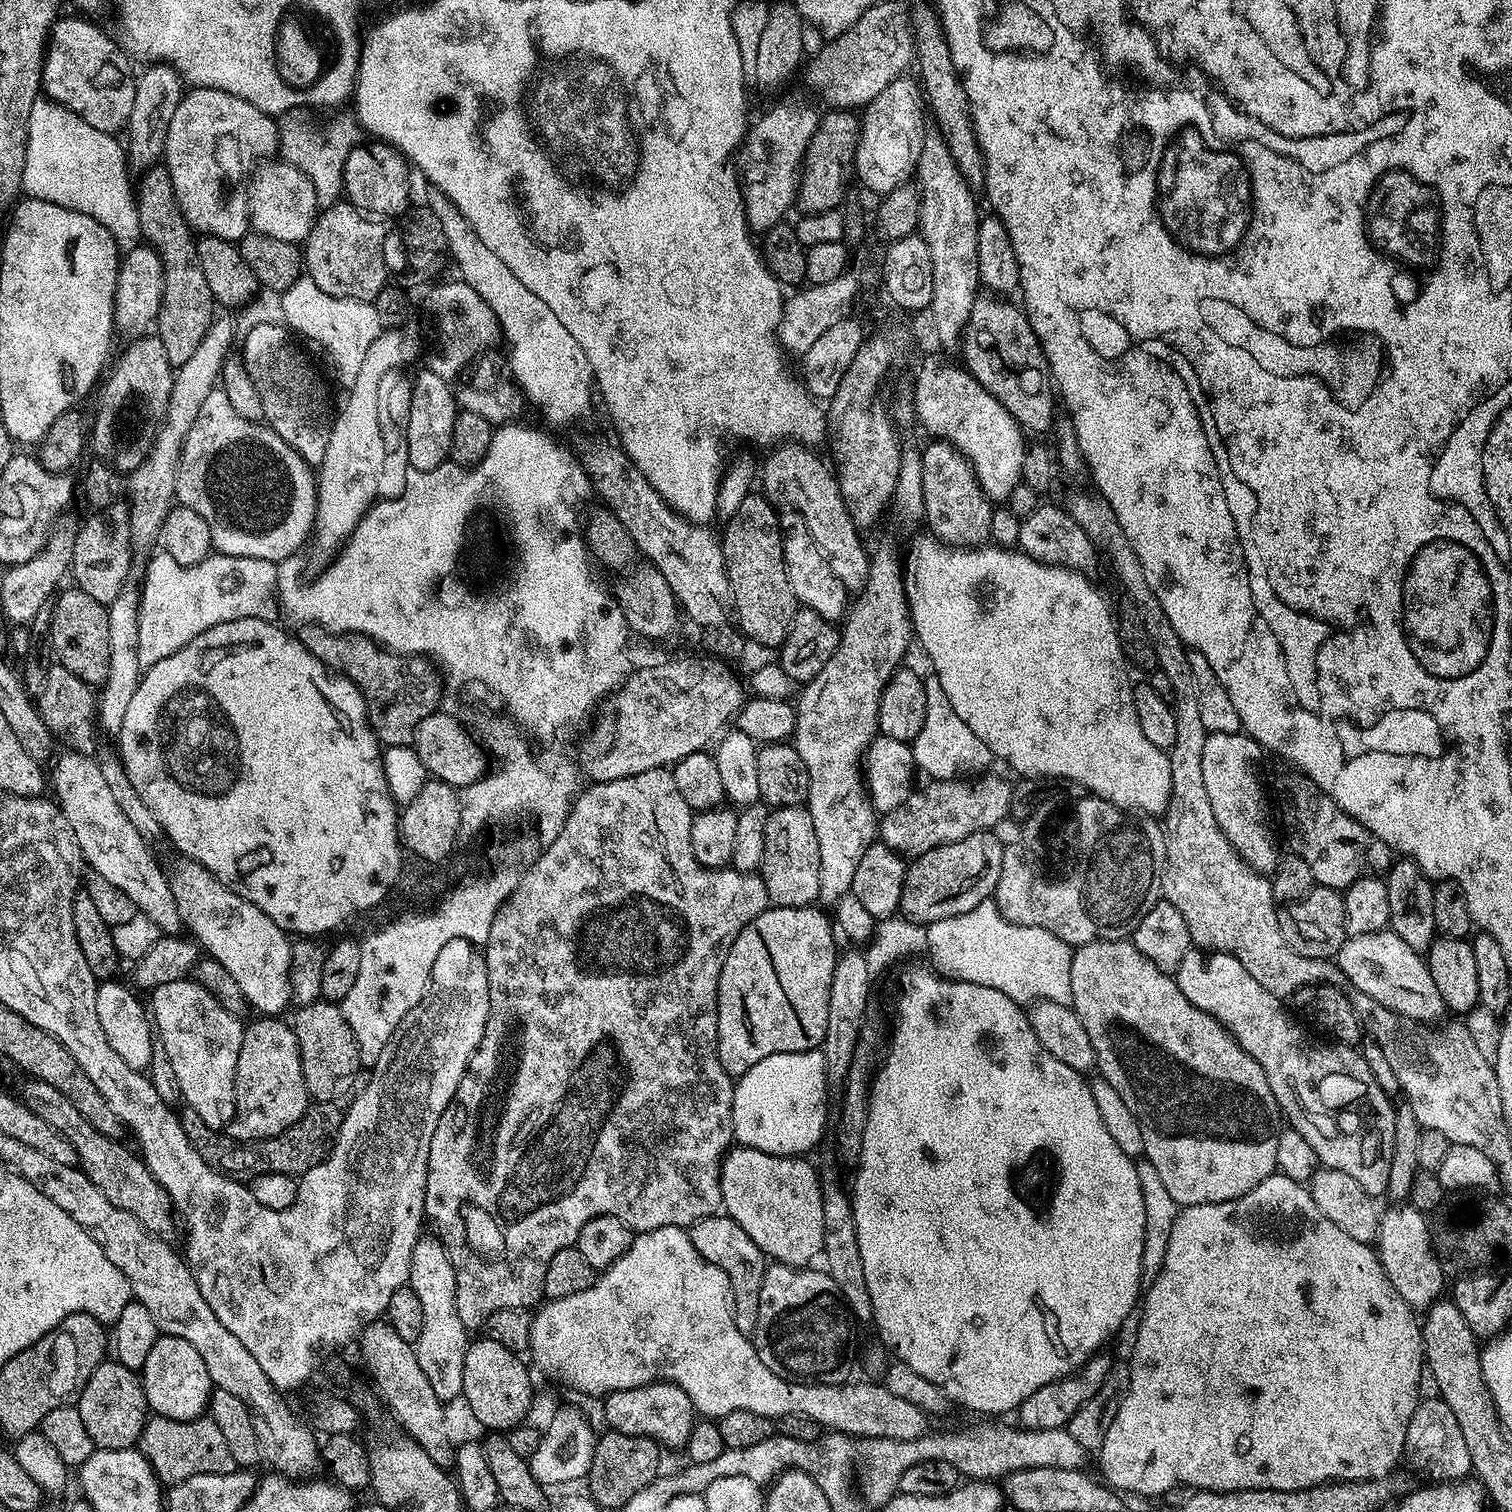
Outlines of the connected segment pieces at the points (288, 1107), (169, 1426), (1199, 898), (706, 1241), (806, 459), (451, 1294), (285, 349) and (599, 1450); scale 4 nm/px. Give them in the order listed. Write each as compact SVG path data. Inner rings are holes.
M256 1018L245 1027L243 1036L239 1037L240 1053L236 1067L236 1114L228 1123L227 1135L233 1136L236 1142L261 1142L269 1140L289 1127L303 1120L310 1108L308 1087L304 1085L302 1062L298 1050L296 1029L291 1023L283 1024L280 1018Z
M153 1415L144 1425L144 1433L138 1441L138 1451L144 1456L147 1467L152 1467L151 1471L157 1477L165 1481L168 1479L169 1482L179 1482L194 1474L226 1474L238 1468L218 1426L211 1418L175 1420L169 1416Z
M1172 772L1172 798L1168 802L1166 819L1168 860L1164 863L1163 895L1167 903L1173 904L1182 914L1188 932L1192 935L1193 945L1236 956L1253 978L1262 982L1266 990L1281 998L1291 997L1307 984L1341 983L1339 967L1336 969L1330 961L1319 960L1316 956L1303 956L1288 941L1287 934L1280 926L1280 916L1276 913L1271 879L1264 874L1253 874L1242 867L1241 861L1232 850L1232 843L1226 838L1226 834L1222 834L1214 818L1210 798L1206 795L1206 778L1202 778L1202 772Z
M713 1214L696 1221L687 1229L692 1244L702 1254L706 1262L718 1266L728 1279L728 1290L732 1301L734 1326L742 1335L751 1337L758 1322L758 1298L762 1290L762 1278L766 1267L766 1257L763 1250L738 1226L738 1222L727 1214Z
M788 444L784 450L762 464L762 480L773 497L781 496L804 519L804 525L812 535L820 551L828 557L833 570L849 593L856 594L863 589L868 578L870 552L864 549L860 536L856 533L857 521L852 519L848 503L840 493L840 481L808 448L799 448L796 444Z
M424 1238L424 1248L412 1252L415 1280L417 1276L415 1290L422 1302L422 1334L414 1347L422 1370L434 1384L434 1394L441 1402L447 1402L457 1399L462 1392L457 1380L464 1370L464 1352L470 1343L470 1332L458 1318L456 1272L452 1267L446 1267L450 1257L445 1245L436 1240ZM443 1380L448 1384L442 1384Z
M256 324L244 336L244 372L252 379L260 395L260 408L268 427L282 438L309 466L318 466L326 458L326 446L332 433L334 408L316 389L316 380L304 363L308 352L288 341L287 329L278 324Z
M611 1430L605 1431L605 1433L605 1436L601 1435L596 1442L596 1449L586 1477L586 1485L588 1484L586 1492L596 1504L600 1505L601 1509L616 1508L616 1510L620 1510L623 1509L626 1502L630 1502L630 1498L634 1498L634 1494L638 1494L638 1490L642 1490L656 1479L658 1475L656 1463L659 1462L661 1453L658 1451L656 1441L648 1440L645 1436L631 1436Z

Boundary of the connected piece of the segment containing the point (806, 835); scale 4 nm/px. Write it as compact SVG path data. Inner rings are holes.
M807 807L776 808L766 822L766 846L764 860L758 869L764 877L768 899L778 908L806 908L820 900L820 879L818 878L818 834L814 834L814 822Z

